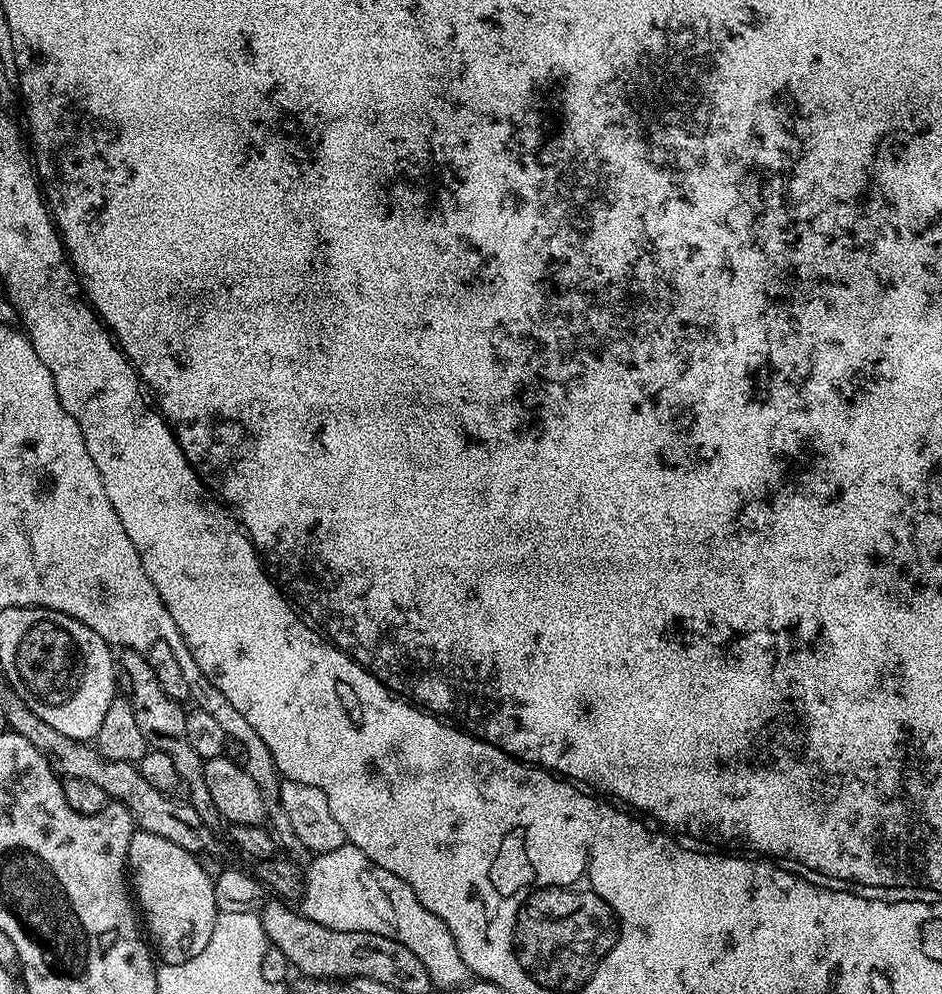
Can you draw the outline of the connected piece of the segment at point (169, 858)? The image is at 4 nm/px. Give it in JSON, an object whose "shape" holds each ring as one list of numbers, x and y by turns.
{"shape":[[136,830,130,838,127,867,135,903,150,936,152,931,154,944,156,939,159,959,165,964,181,964,194,954,202,954,210,934,214,934,218,913,213,879,206,876,197,857,158,834]]}

